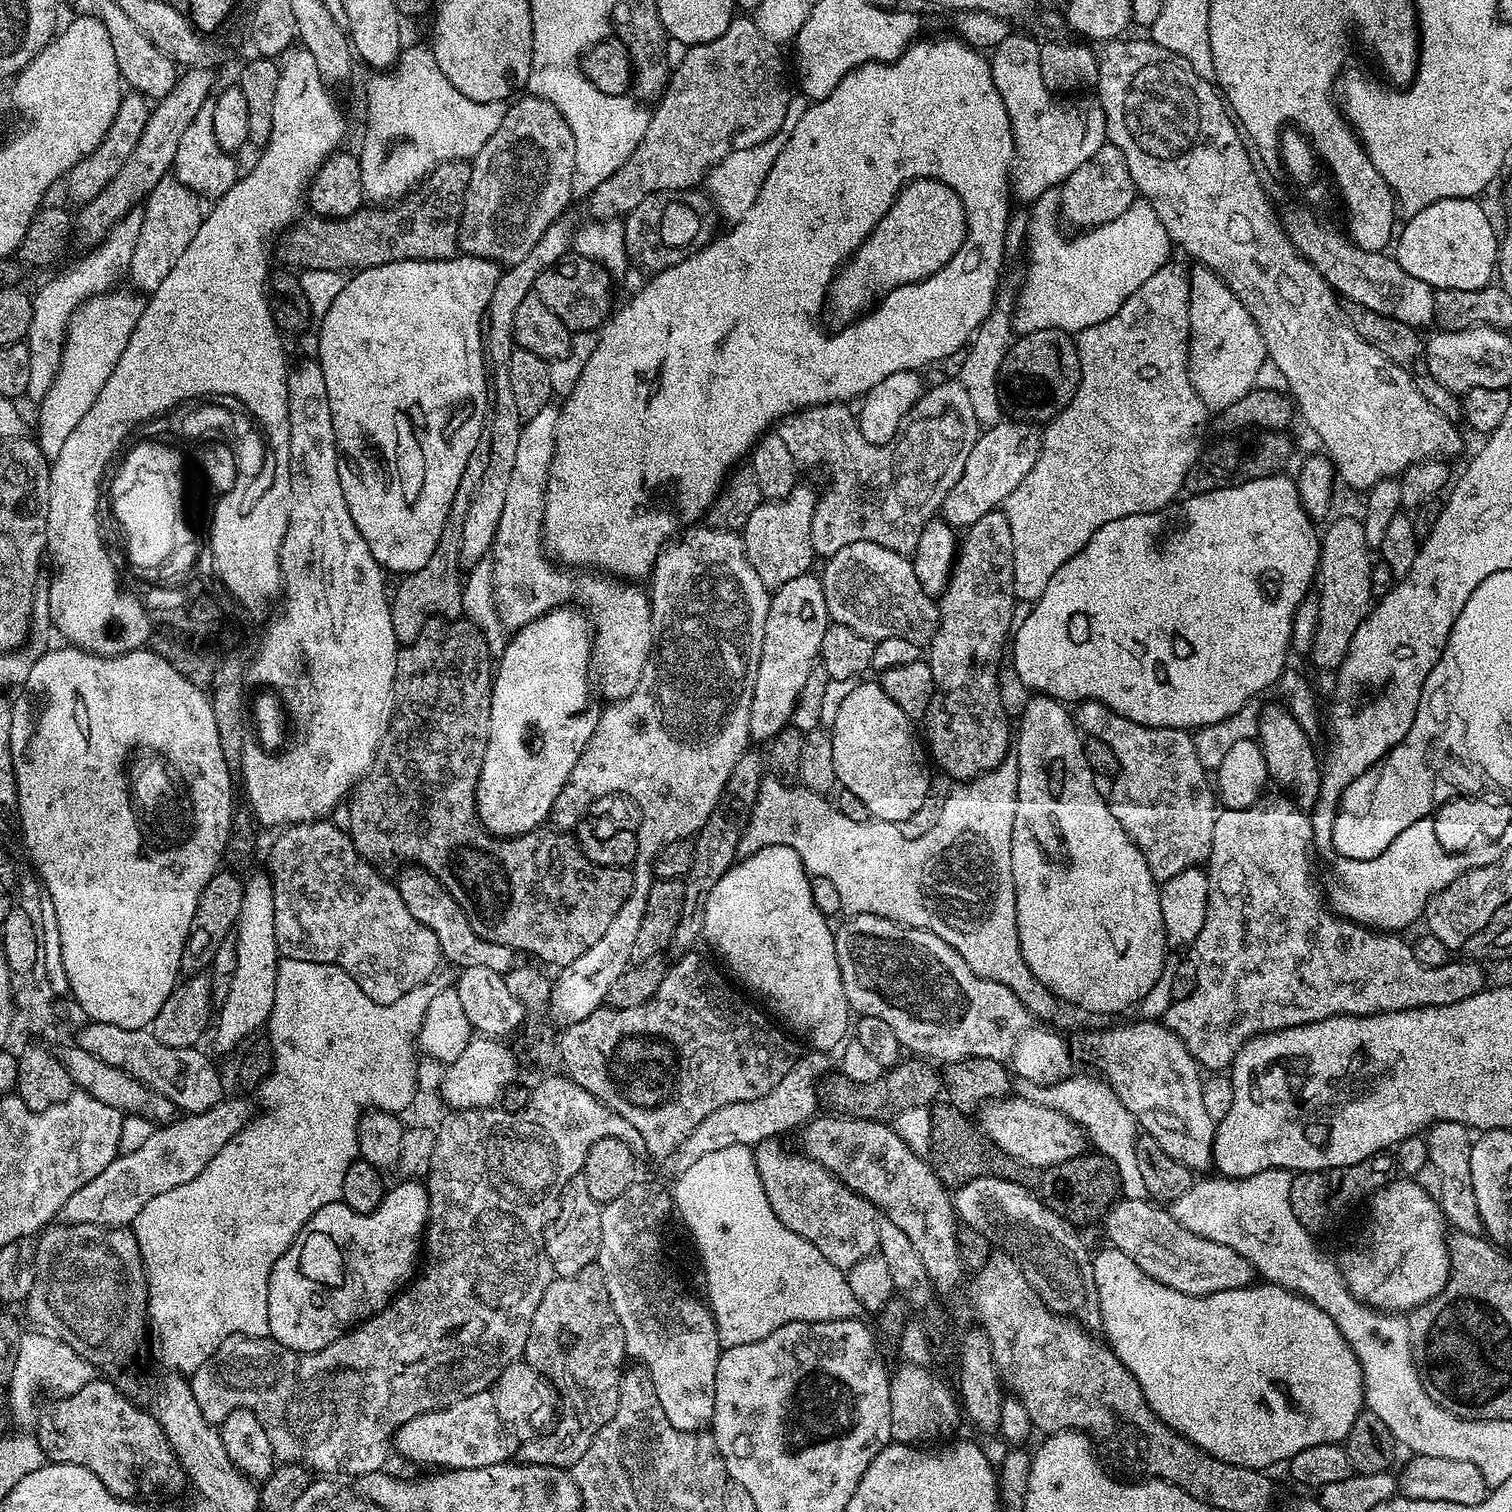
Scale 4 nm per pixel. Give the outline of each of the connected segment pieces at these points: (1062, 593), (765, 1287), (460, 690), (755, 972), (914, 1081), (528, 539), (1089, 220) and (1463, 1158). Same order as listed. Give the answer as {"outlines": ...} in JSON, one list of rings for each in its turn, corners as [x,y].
{"outlines":[[[[1277,474],[1267,476],[1266,478],[1258,478],[1251,480],[1245,484],[1233,484],[1231,488],[1219,488],[1213,492],[1206,494],[1198,494],[1197,496],[1189,495],[1188,500],[1181,499],[1179,502],[1173,503],[1167,508],[1160,509],[1159,512],[1143,512],[1142,514],[1130,514],[1126,518],[1114,518],[1114,522],[1106,522],[1106,526],[1102,526],[1092,537],[1090,542],[1086,542],[1086,546],[1082,546],[1082,550],[1078,550],[1078,554],[1074,554],[1074,558],[1070,558],[1066,562],[1062,562],[1062,566],[1058,566],[1058,570],[1054,570],[1054,578],[1050,578],[1050,582],[1046,582],[1046,590],[1042,590],[1042,594],[1031,605],[1032,608],[1028,612],[1028,617],[1024,621],[1017,623],[1014,628],[1014,635],[1010,640],[1010,660],[1012,656],[1012,668],[1016,671],[1016,676],[1031,691],[1036,694],[1051,696],[1054,700],[1061,702],[1079,702],[1082,700],[1101,700],[1106,706],[1110,706],[1110,710],[1114,710],[1118,714],[1122,714],[1122,718],[1130,718],[1130,722],[1138,722],[1142,726],[1150,726],[1151,728],[1183,728],[1185,730],[1195,730],[1204,728],[1207,724],[1217,724],[1226,718],[1230,718],[1238,710],[1242,710],[1242,706],[1246,706],[1246,702],[1257,699],[1267,690],[1271,684],[1275,685],[1280,680],[1286,665],[1289,663],[1288,654],[1290,655],[1291,645],[1291,626],[1294,620],[1296,609],[1303,602],[1305,597],[1309,595],[1308,587],[1313,587],[1314,581],[1318,576],[1320,567],[1320,536],[1318,535],[1317,525],[1312,517],[1306,514],[1306,510],[1300,501],[1300,495],[1296,489],[1295,479],[1289,478],[1287,475]]],[[[735,1144],[723,1150],[714,1150],[714,1154],[698,1158],[694,1166],[683,1169],[679,1175],[674,1191],[674,1208],[692,1231],[692,1240],[700,1251],[704,1280],[708,1283],[706,1303],[716,1319],[716,1329],[724,1348],[758,1342],[792,1320],[811,1324],[827,1320],[854,1320],[861,1315],[860,1304],[876,1314],[893,1299],[890,1266],[886,1266],[879,1254],[862,1258],[862,1262],[858,1262],[846,1275],[845,1269],[828,1261],[818,1246],[782,1226],[778,1214],[774,1214],[770,1206],[770,1198],[766,1198],[756,1165],[756,1153],[749,1145]]],[[[432,622],[425,626],[420,632],[420,637],[413,644],[405,644],[397,651],[396,668],[399,672],[406,672],[406,730],[396,730],[396,726],[394,726],[394,728],[388,728],[388,733],[392,735],[392,740],[402,738],[402,742],[400,742],[402,752],[400,754],[396,752],[396,748],[398,748],[396,742],[383,741],[380,744],[372,768],[351,793],[350,803],[347,805],[349,808],[346,831],[356,846],[357,854],[381,873],[388,874],[391,868],[403,869],[408,861],[411,861],[413,865],[425,868],[427,872],[434,873],[436,879],[443,884],[444,889],[458,902],[458,906],[462,906],[474,934],[486,938],[486,942],[498,942],[520,954],[529,952],[532,956],[541,956],[546,963],[556,964],[555,966],[574,962],[574,958],[578,958],[578,954],[586,954],[586,950],[590,950],[590,946],[594,946],[594,942],[598,942],[598,938],[602,938],[602,934],[606,934],[606,926],[610,926],[614,914],[618,914],[618,906],[622,906],[622,902],[626,902],[626,898],[630,894],[632,873],[627,868],[607,868],[590,862],[590,858],[586,858],[586,854],[580,849],[575,835],[561,832],[551,826],[541,826],[535,828],[533,832],[523,832],[520,836],[507,838],[493,836],[485,828],[480,821],[480,816],[476,813],[476,783],[482,774],[482,762],[488,745],[494,658],[488,652],[486,638],[472,624],[467,622],[461,622],[461,624],[435,623]]],[[[766,846],[762,850],[755,852],[753,856],[743,857],[739,862],[733,864],[732,869],[726,874],[722,874],[722,879],[719,880],[718,886],[714,886],[714,890],[710,890],[710,898],[706,898],[706,918],[704,919],[703,939],[705,941],[708,940],[709,946],[728,963],[729,969],[727,968],[727,971],[729,973],[732,971],[733,974],[753,992],[753,994],[751,993],[753,997],[761,996],[761,998],[764,999],[765,1005],[763,1004],[763,1007],[767,1009],[773,1017],[781,1016],[802,1039],[809,1040],[809,1042],[812,1043],[809,1045],[811,1045],[813,1049],[833,1050],[832,1048],[836,1047],[836,1049],[839,1049],[849,1035],[850,1020],[848,1024],[848,1016],[850,1017],[850,1009],[848,999],[846,998],[846,990],[842,986],[842,974],[838,966],[836,933],[833,925],[828,925],[827,918],[820,913],[820,908],[816,905],[815,898],[812,897],[811,882],[813,883],[810,879],[810,874],[805,870],[802,861],[800,861],[800,855],[790,846]]],[[[904,1058],[900,1063],[892,1065],[885,1071],[884,1075],[874,1082],[856,1082],[843,1074],[832,1074],[822,1084],[822,1104],[829,1113],[838,1116],[853,1116],[859,1120],[883,1120],[885,1122],[895,1121],[898,1114],[906,1110],[929,1107],[941,1099],[942,1076],[939,1071],[935,1072],[933,1065],[924,1058]]],[[[549,402],[543,408],[539,408],[533,416],[527,417],[523,421],[520,433],[518,434],[518,450],[516,452],[514,467],[510,473],[510,483],[508,483],[506,502],[502,506],[502,518],[498,518],[498,530],[494,534],[494,542],[490,549],[490,559],[492,561],[492,581],[494,582],[494,602],[498,606],[498,618],[502,618],[505,628],[509,630],[519,630],[525,628],[530,622],[534,622],[539,616],[546,615],[551,608],[558,608],[571,602],[575,607],[583,610],[590,617],[590,628],[592,634],[592,672],[595,683],[598,685],[598,692],[601,697],[605,696],[605,701],[615,702],[625,700],[632,693],[634,686],[638,686],[638,678],[642,678],[642,670],[646,666],[649,656],[652,655],[652,601],[649,593],[640,589],[641,585],[636,582],[621,582],[608,574],[597,574],[592,570],[572,570],[553,562],[548,553],[544,550],[544,495],[548,485],[548,475],[550,474],[550,462],[554,458],[554,446],[556,445],[556,427],[560,417],[559,407],[555,403]]],[[[1105,142],[1074,174],[1070,174],[1059,185],[1060,215],[1065,221],[1073,224],[1073,229],[1087,230],[1100,228],[1106,222],[1126,214],[1132,204],[1137,203],[1138,193],[1134,186],[1134,178],[1130,178],[1130,170],[1126,166],[1126,158],[1122,158],[1122,150],[1118,146]]],[[[1439,1120],[1427,1129],[1428,1162],[1431,1171],[1436,1171],[1436,1180],[1440,1183],[1438,1199],[1440,1209],[1444,1211],[1444,1219],[1455,1231],[1466,1234],[1481,1235],[1484,1224],[1478,1214],[1478,1202],[1474,1198],[1474,1182],[1470,1178],[1470,1150],[1474,1139],[1473,1129],[1465,1124]]]]}

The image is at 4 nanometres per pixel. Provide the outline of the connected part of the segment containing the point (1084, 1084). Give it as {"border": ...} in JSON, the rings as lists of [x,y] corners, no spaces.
{"border":[[[1077,1074],[1065,1077],[1061,1081],[1056,1081],[1050,1085],[1043,1085],[1030,1082],[1029,1079],[1017,1077],[1013,1081],[1013,1093],[1024,1100],[1037,1102],[1050,1109],[1056,1109],[1064,1116],[1071,1118],[1081,1128],[1085,1129],[1091,1145],[1101,1155],[1112,1161],[1120,1174],[1134,1174],[1134,1166],[1130,1164],[1128,1158],[1122,1160],[1122,1148],[1132,1146],[1132,1136],[1134,1136],[1133,1115],[1129,1108],[1122,1105],[1121,1099],[1107,1081],[1101,1077],[1076,1076]]]}

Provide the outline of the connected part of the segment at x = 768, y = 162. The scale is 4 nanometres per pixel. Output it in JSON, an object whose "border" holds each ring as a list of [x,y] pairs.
{"border":[[[792,102],[786,110],[781,128],[772,137],[766,138],[765,141],[759,142],[750,149],[734,150],[729,156],[722,158],[722,162],[718,162],[708,171],[706,192],[715,211],[723,219],[725,216],[728,222],[741,220],[746,214],[746,210],[750,210],[750,206],[754,206],[754,202],[762,190],[762,182],[766,182],[766,174],[770,174],[770,166],[774,166],[774,158],[778,158],[782,146],[786,146],[786,138],[794,130],[794,126],[798,126],[798,118],[802,118],[804,110],[803,103]]]}

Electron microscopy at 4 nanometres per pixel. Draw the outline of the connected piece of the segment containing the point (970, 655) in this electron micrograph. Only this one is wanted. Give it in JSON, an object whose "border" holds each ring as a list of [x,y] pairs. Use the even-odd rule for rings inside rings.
{"border":[[[1004,511],[987,512],[978,518],[978,522],[968,525],[959,541],[948,584],[938,603],[940,625],[926,648],[926,659],[932,668],[936,689],[922,721],[922,732],[935,767],[937,764],[946,775],[953,776],[953,781],[967,782],[983,772],[994,770],[1010,754],[1008,720],[1000,701],[1000,659],[1006,656],[1006,645],[1014,628],[1012,611],[1018,607],[1018,601],[1014,594],[1014,538]]]}

